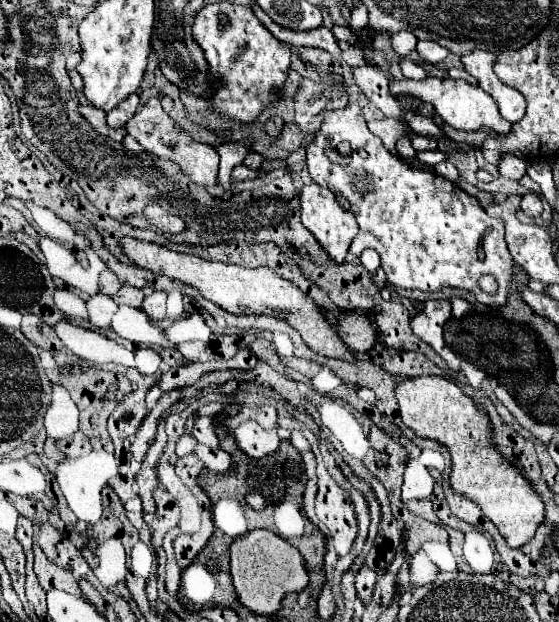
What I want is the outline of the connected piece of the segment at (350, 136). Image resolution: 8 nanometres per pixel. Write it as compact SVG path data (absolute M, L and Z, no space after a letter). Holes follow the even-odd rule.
M357 104L327 112L315 140L307 146L307 166L311 178L329 188L337 202L353 212L359 222L359 234L351 242L349 252L361 256L363 250L373 248L381 256L381 268L395 288L433 292L441 286L455 286L475 292L481 304L503 306L507 302L507 290L515 288L515 284L511 278L513 258L507 250L503 222L487 216L479 200L465 194L455 182L431 170L413 168L393 156L369 132ZM341 142L351 144L347 164L335 164L325 152L327 148L337 150ZM479 246L483 246L483 260L477 254ZM485 274L495 276L499 286L495 294L481 290L479 278Z

